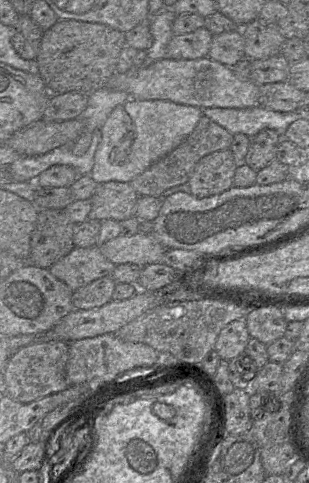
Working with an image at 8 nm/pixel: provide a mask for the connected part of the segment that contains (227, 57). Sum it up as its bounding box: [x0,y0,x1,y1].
[208,28,245,67]

